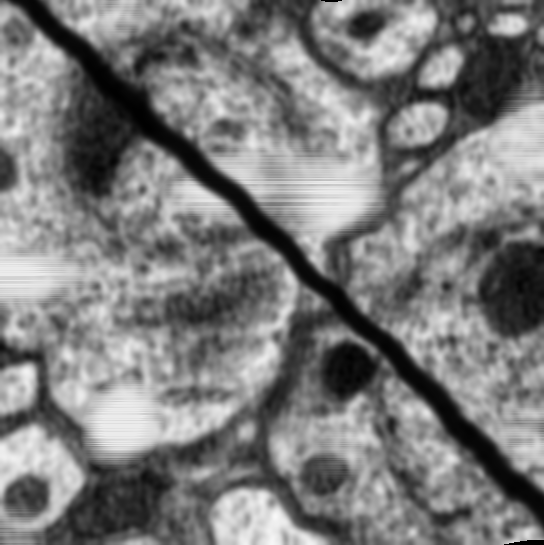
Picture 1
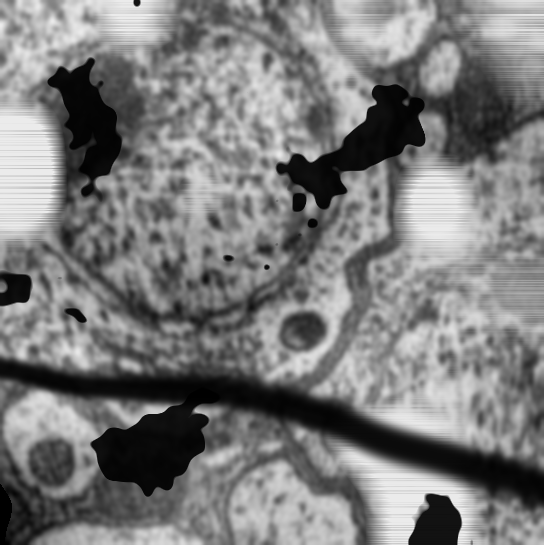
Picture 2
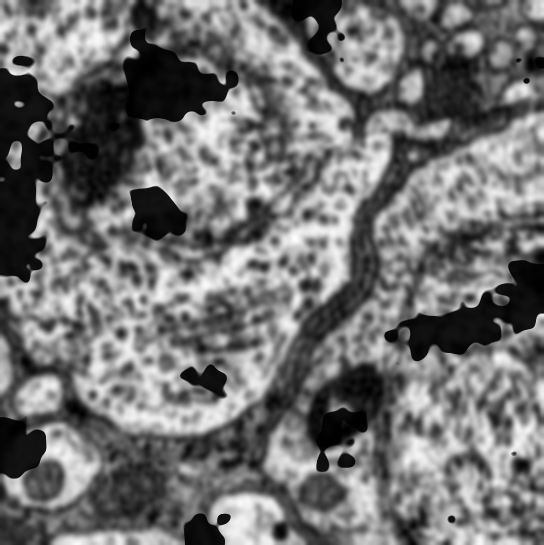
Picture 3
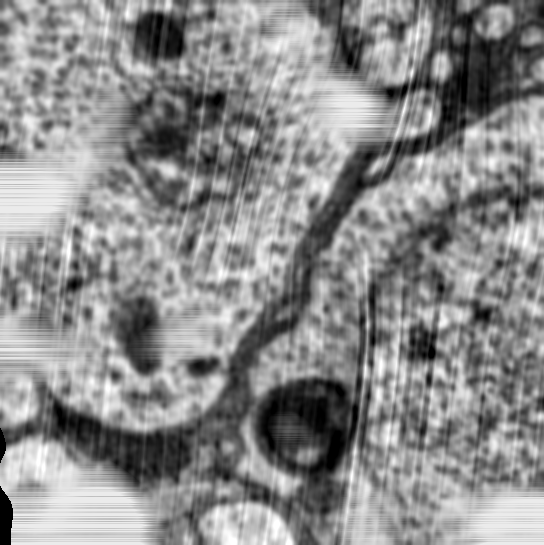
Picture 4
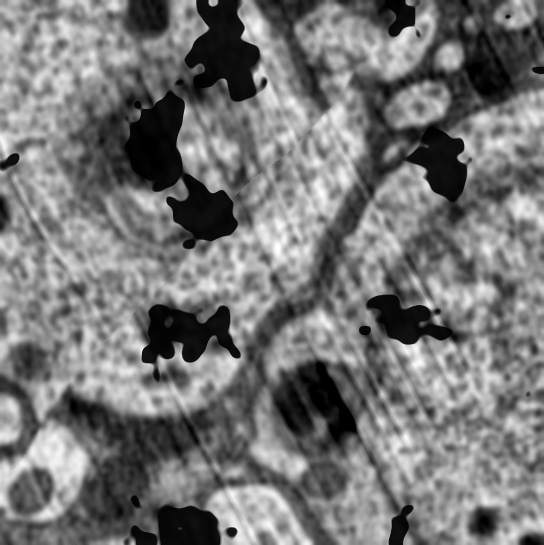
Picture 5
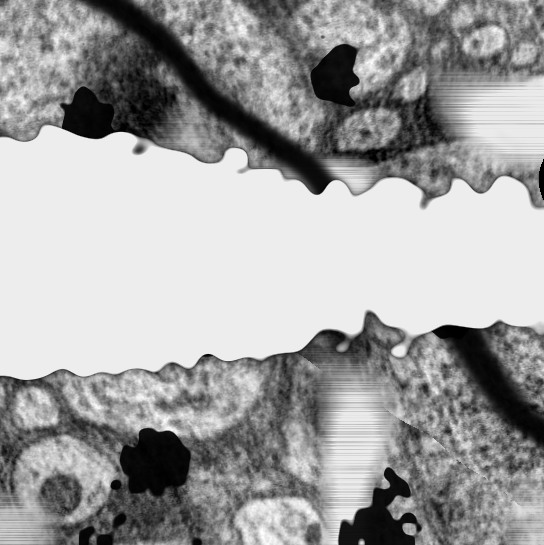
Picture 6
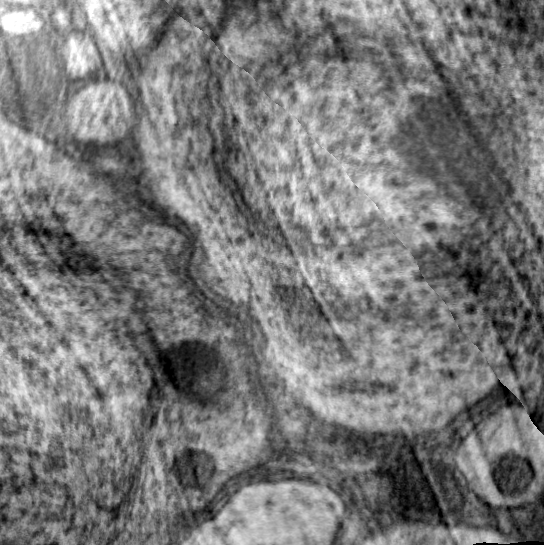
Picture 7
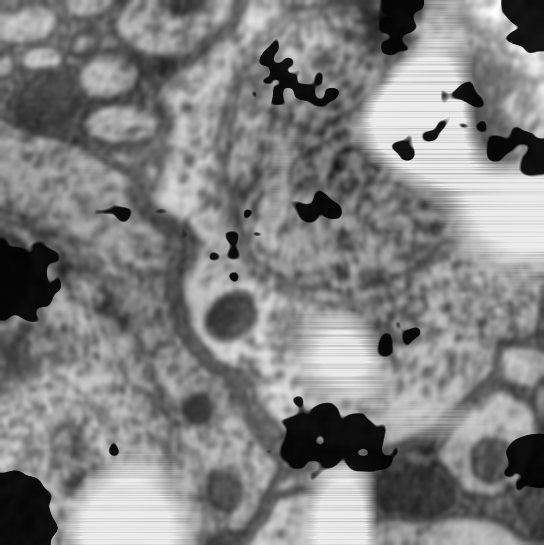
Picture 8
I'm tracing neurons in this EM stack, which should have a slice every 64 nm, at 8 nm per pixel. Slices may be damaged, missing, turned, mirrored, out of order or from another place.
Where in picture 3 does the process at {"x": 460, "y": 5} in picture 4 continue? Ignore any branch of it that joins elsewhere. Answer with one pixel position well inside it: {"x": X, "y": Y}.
{"x": 455, "y": 16}

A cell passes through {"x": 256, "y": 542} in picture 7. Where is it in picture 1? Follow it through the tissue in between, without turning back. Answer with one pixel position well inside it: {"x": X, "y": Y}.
{"x": 249, "y": 526}

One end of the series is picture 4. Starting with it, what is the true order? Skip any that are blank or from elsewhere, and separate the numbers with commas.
4, 5, 6, 3, 7, 1, 2, 8

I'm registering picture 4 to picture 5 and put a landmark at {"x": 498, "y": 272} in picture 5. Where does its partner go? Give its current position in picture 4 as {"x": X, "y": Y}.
{"x": 477, "y": 298}

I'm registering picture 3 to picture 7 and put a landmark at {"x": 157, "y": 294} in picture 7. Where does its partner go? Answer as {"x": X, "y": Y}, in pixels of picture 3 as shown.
{"x": 399, "y": 300}

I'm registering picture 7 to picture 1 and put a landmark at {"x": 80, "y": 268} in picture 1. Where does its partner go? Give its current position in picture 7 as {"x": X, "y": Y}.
{"x": 512, "y": 291}

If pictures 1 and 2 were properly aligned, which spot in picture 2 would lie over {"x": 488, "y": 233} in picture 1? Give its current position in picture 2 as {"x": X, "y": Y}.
{"x": 494, "y": 251}

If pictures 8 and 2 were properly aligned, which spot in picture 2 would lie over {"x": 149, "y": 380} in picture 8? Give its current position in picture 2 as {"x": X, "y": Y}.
{"x": 384, "y": 387}

